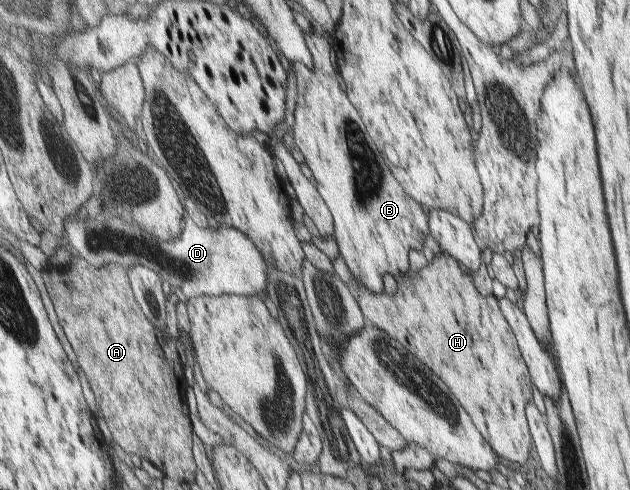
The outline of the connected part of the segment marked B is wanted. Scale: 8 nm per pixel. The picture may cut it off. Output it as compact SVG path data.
M313 31L306 34L307 46L310 48L314 67L296 63L293 65L298 94L296 107L290 125L294 144L301 151L305 163L311 170L321 199L327 203L335 223L335 242L339 255L344 260L356 286L369 289L373 293L383 293L383 277L409 273L409 253L413 249L423 251L425 239L430 234L427 210L410 197L402 189L401 183L395 178L383 153L375 146L357 109L351 103L347 93L341 87L337 69L331 59L331 45L325 37Z

